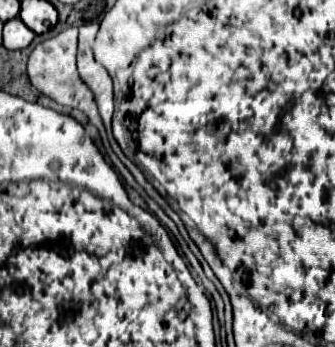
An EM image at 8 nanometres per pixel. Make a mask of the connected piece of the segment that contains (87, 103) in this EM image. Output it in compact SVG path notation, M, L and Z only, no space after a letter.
M67 28L67 30L63 30L61 34L57 34L57 36L53 36L53 38L45 40L45 42L41 42L41 44L37 44L37 46L35 46L35 50L31 52L31 56L29 56L29 64L27 64L27 72L29 72L29 80L31 80L31 84L33 84L33 86L35 86L35 88L37 88L37 90L39 90L41 94L45 94L45 96L53 98L55 102L59 102L59 104L63 104L63 106L69 106L69 108L77 108L77 110L85 112L85 114L89 116L91 124L95 124L95 126L97 126L105 152L109 157L112 166L121 176L121 178L140 194L140 196L145 200L147 204L147 209L160 221L160 223L175 238L183 255L189 262L193 272L196 272L197 276L202 281L206 292L212 295L212 299L215 303L218 318L222 328L224 325L224 302L222 300L222 297L217 291L215 285L205 276L201 264L199 263L195 255L192 253L192 251L189 249L187 243L182 238L173 220L171 220L161 209L161 207L153 199L151 199L145 193L145 191L137 184L136 180L134 179L130 171L125 167L125 165L113 152L109 144L101 116L99 116L99 110L97 110L97 104L95 104L95 96L93 96L91 88L89 88L89 86L87 86L87 84L85 84L85 82L81 80L81 76L79 76L79 72L77 72L77 66L75 66L75 52L77 52L77 28Z

